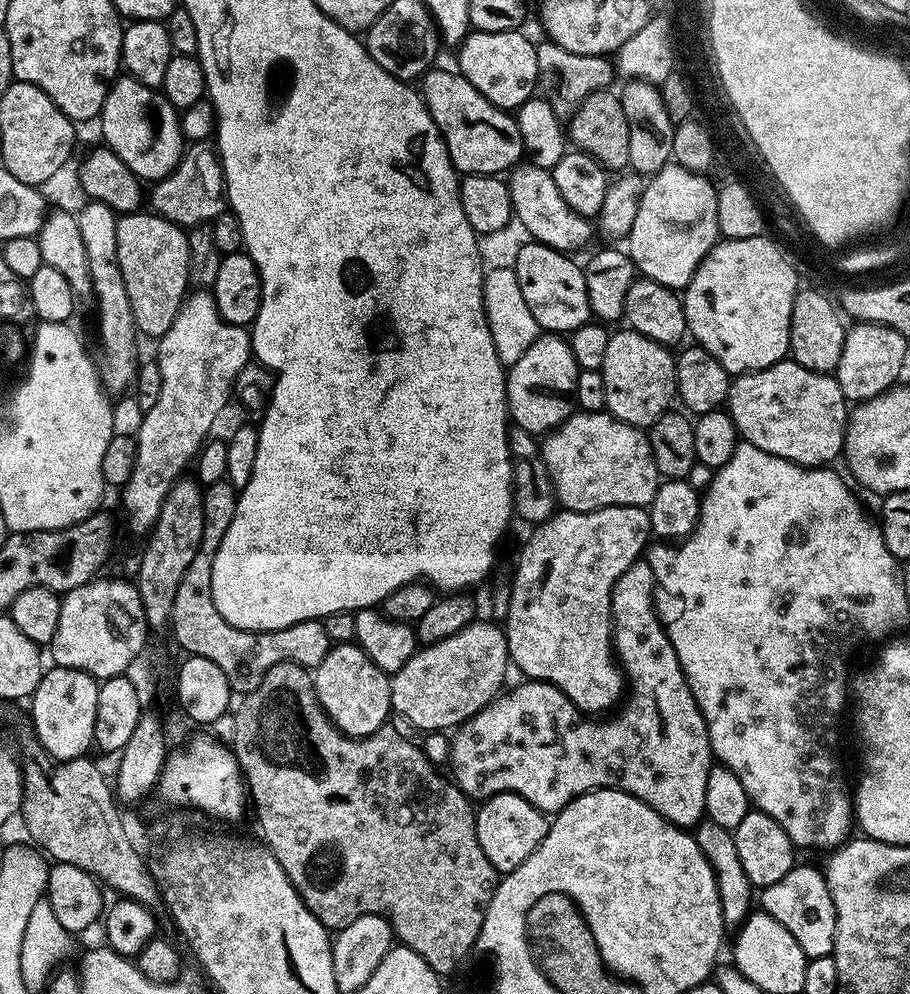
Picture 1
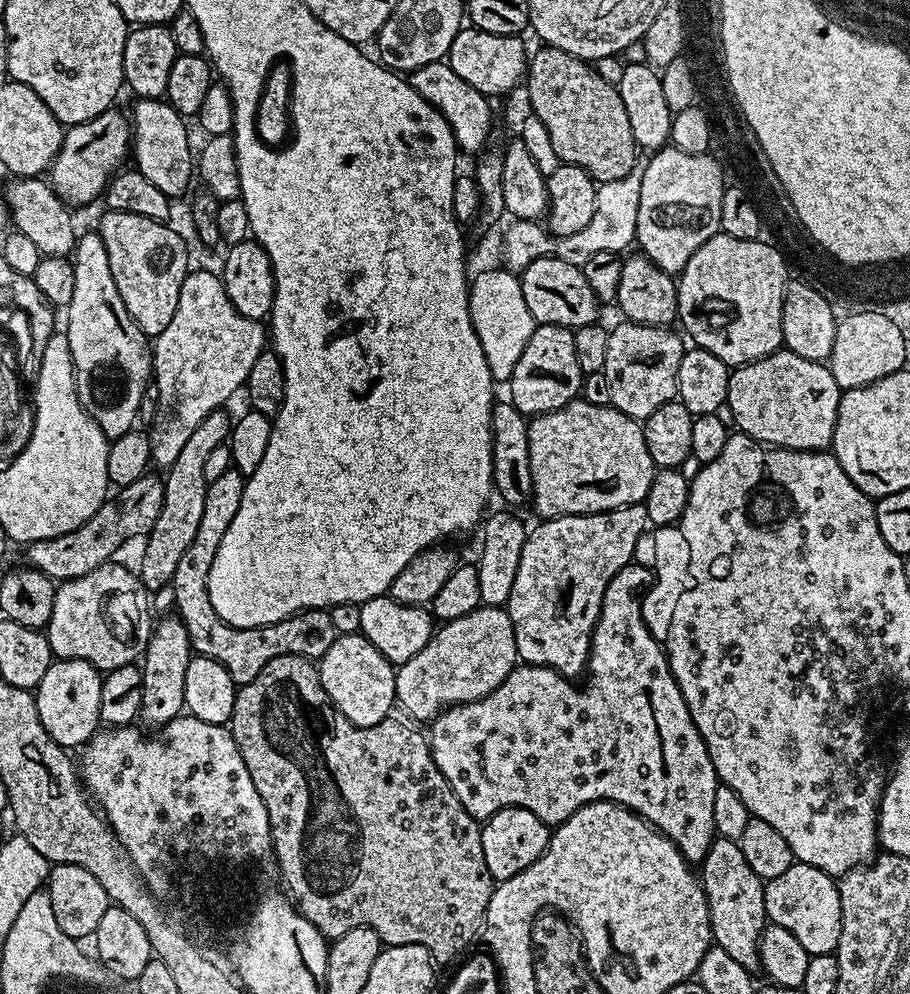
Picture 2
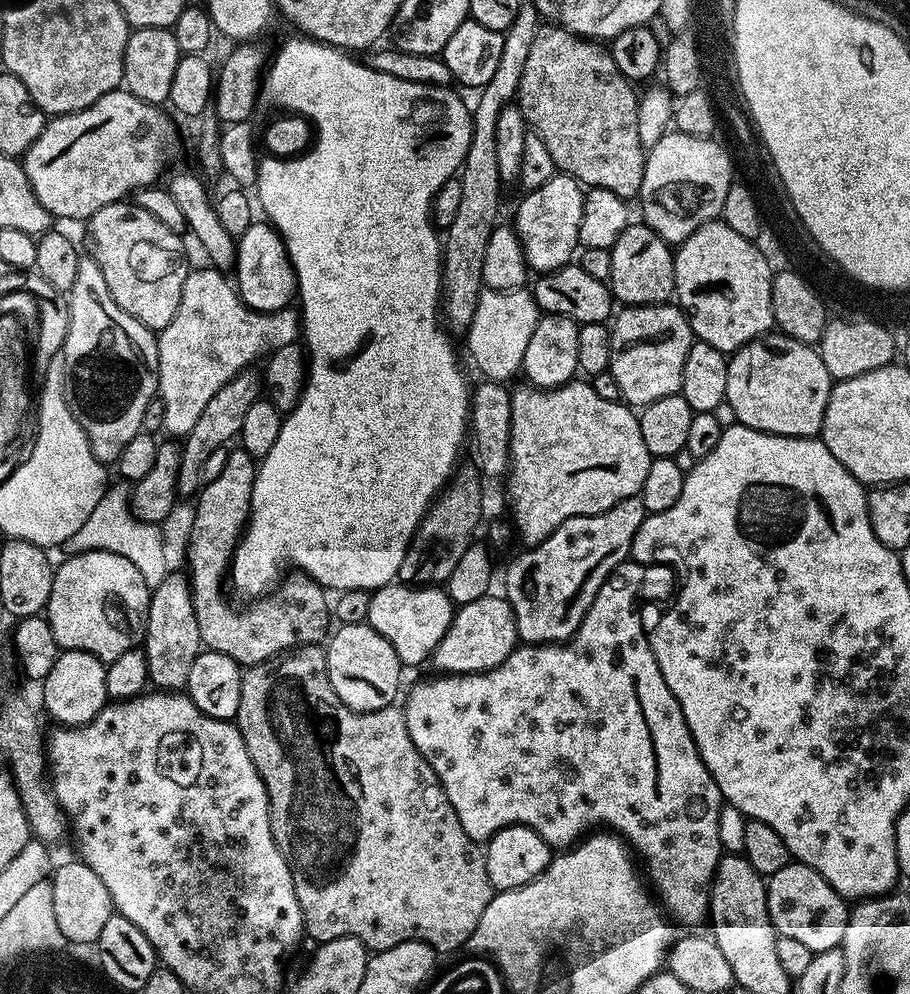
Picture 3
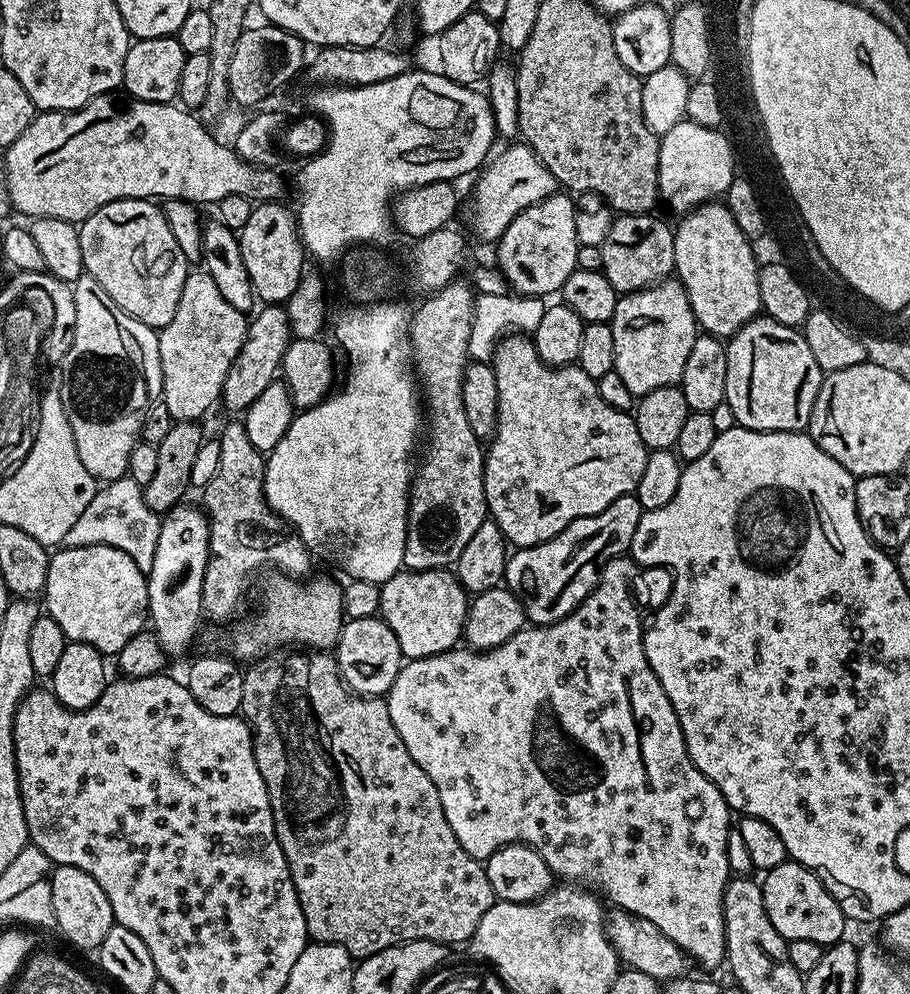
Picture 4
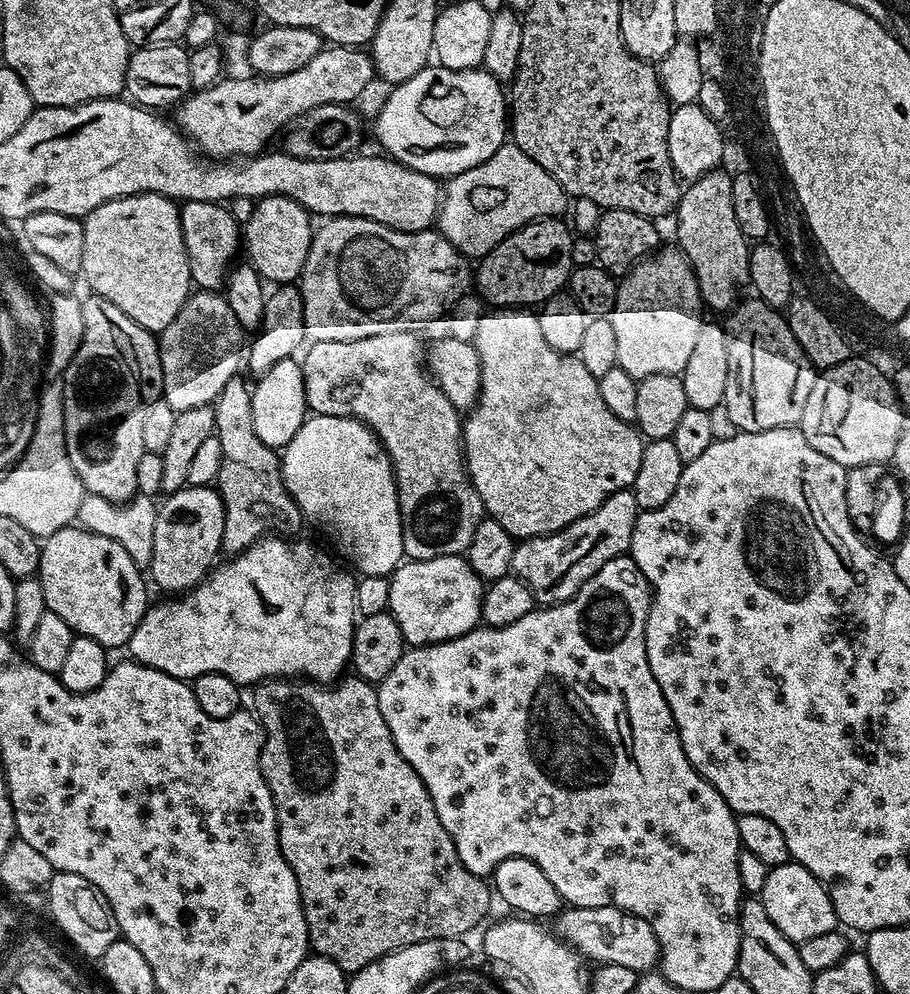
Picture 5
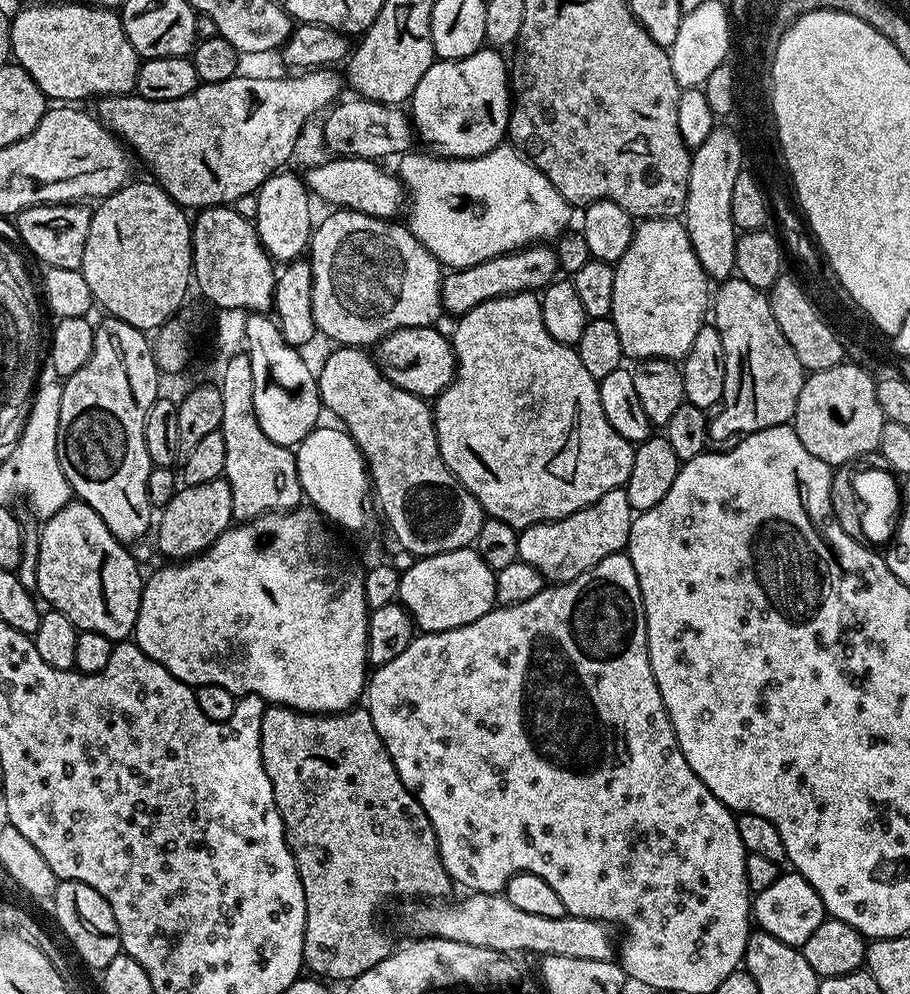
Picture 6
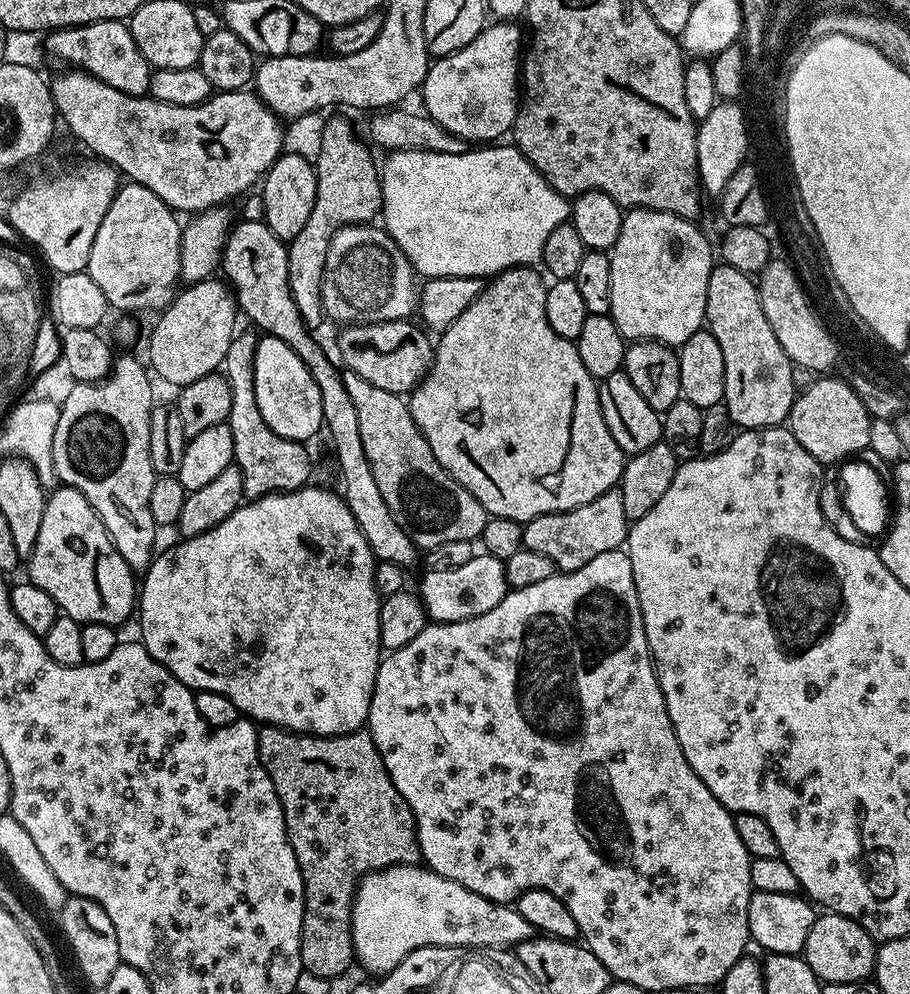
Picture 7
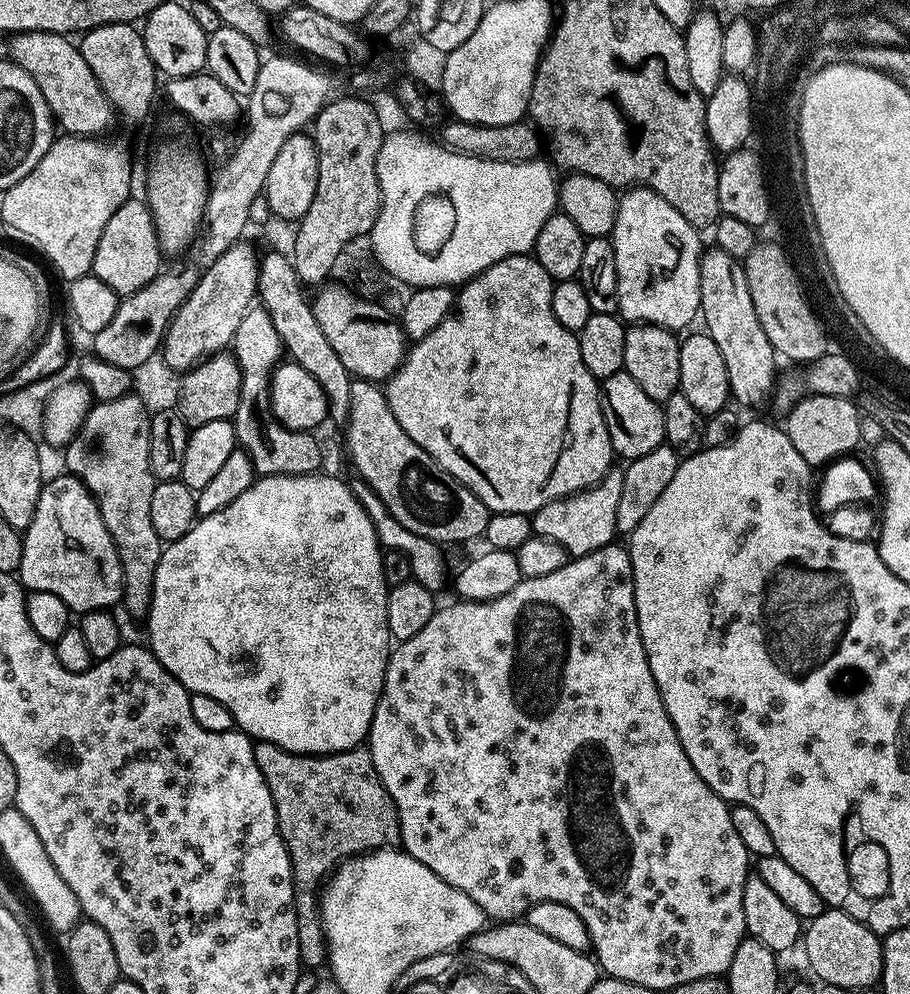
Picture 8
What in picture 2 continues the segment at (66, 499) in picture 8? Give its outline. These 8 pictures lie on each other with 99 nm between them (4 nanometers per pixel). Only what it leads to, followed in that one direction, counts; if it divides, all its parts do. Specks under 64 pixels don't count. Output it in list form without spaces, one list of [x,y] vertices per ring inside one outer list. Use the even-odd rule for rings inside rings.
[[[116,563],[98,566],[98,570],[90,570],[90,574],[82,574],[82,578],[65,580],[57,587],[54,610],[46,629],[50,650],[55,659],[90,662],[101,673],[107,674],[127,664],[136,664],[143,657],[154,627],[150,593],[141,585],[140,577],[135,571],[124,572],[123,566]]]

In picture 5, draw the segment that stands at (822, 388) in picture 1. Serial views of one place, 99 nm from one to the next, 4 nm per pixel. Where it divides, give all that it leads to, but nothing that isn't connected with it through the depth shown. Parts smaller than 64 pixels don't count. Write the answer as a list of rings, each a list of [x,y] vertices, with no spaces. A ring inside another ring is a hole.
[[[751,299],[737,303],[726,320],[730,374],[722,408],[728,411],[733,429],[741,432],[791,428],[799,425],[802,410],[806,410],[806,398],[814,390],[818,369],[798,346],[787,319],[763,300]]]

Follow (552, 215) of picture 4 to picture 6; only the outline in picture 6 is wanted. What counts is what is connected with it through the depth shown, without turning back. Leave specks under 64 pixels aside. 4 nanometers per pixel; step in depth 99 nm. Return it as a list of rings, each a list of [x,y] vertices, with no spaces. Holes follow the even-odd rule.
[[[537,242],[526,248],[518,248],[514,252],[502,254],[498,258],[478,262],[478,266],[449,271],[440,284],[441,309],[447,315],[459,318],[465,316],[470,310],[474,310],[474,306],[490,298],[509,296],[515,292],[543,290],[557,279],[559,267],[555,247]]]

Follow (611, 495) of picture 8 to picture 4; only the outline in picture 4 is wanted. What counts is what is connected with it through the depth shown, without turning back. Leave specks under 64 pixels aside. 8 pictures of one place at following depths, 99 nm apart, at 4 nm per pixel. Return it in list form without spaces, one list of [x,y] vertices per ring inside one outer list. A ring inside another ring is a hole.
[[[635,494],[623,496],[598,514],[577,518],[574,522],[570,522],[566,530],[562,530],[554,538],[538,546],[515,549],[508,557],[503,583],[522,602],[525,617],[533,625],[543,626],[569,616],[599,586],[600,573],[603,572],[604,567],[617,556],[625,555],[631,549],[634,530],[638,530],[638,522],[644,517],[645,511]]]

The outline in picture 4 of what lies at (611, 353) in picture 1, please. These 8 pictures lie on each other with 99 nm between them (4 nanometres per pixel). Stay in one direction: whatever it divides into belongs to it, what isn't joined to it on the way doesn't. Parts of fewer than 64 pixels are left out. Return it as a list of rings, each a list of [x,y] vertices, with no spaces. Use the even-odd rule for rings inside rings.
[[[669,278],[637,292],[623,293],[617,299],[610,323],[614,334],[614,371],[633,398],[662,386],[679,385],[682,370],[686,370],[686,357],[698,335],[690,298],[686,298],[679,280]]]

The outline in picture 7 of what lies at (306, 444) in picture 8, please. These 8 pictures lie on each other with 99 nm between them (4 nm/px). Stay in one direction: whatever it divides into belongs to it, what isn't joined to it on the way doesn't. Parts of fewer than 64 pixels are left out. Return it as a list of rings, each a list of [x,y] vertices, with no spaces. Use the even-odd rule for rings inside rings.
[[[241,331],[230,342],[222,365],[222,375],[230,382],[230,414],[226,423],[234,437],[234,462],[242,470],[242,490],[248,500],[268,496],[271,492],[292,492],[303,488],[312,476],[312,460],[303,443],[279,437],[266,424],[258,410],[254,386],[254,354],[257,337]]]

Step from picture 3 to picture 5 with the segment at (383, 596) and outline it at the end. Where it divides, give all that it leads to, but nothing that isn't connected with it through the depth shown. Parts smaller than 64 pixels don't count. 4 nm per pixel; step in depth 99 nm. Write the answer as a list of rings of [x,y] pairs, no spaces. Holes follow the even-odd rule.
[[[463,555],[408,560],[392,573],[388,585],[388,611],[394,622],[398,622],[405,645],[440,644],[466,634],[481,623],[480,607],[486,584]]]

